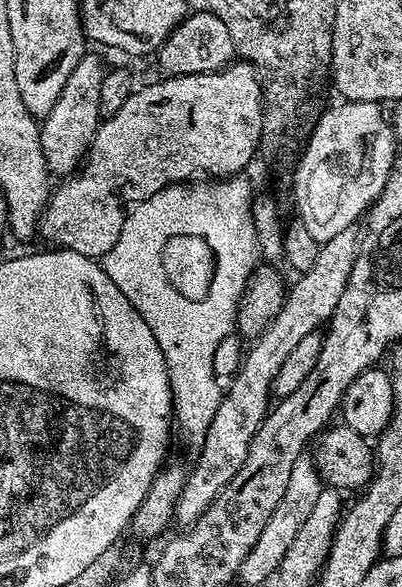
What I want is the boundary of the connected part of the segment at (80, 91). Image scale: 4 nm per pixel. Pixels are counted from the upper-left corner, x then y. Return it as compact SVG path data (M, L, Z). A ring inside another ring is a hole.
M86 52L82 60L78 60L74 72L70 72L62 93L58 95L58 104L54 104L39 123L42 156L46 158L49 175L72 176L80 169L102 121L98 99L105 73L103 60L92 52Z

